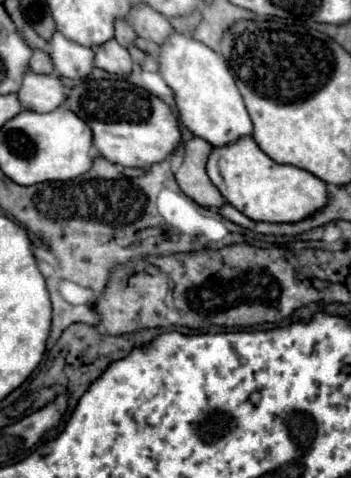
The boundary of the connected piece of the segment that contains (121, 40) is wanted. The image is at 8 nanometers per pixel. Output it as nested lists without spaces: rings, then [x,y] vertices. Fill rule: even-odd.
[[[116,22],[116,42],[122,46],[134,46],[134,40],[136,32],[132,26],[128,26],[128,22]]]

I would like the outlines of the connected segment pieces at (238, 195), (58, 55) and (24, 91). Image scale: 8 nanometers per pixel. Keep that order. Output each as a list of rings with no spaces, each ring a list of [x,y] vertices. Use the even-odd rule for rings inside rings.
[[[240,138],[234,144],[214,148],[208,158],[208,176],[226,202],[254,222],[300,222],[300,218],[308,218],[312,210],[324,206],[324,190],[328,190],[314,174],[276,164],[258,148],[254,138]]]
[[[56,32],[48,44],[50,44],[50,58],[60,76],[84,80],[96,68],[96,66],[92,66],[94,52],[90,48],[84,48],[84,46],[64,38],[60,32]]]
[[[34,74],[24,76],[22,88],[18,92],[20,104],[24,110],[32,112],[52,112],[64,104],[66,88],[56,74]]]

